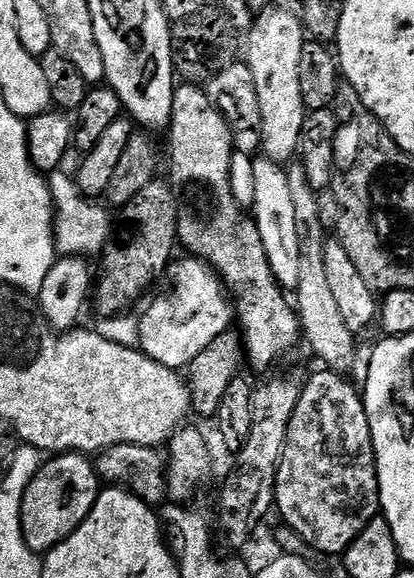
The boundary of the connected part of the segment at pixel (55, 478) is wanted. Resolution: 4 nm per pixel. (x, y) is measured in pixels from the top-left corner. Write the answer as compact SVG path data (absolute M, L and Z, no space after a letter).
M68 452L49 460L40 465L22 498L22 534L30 550L40 556L81 525L101 492L101 480L86 455Z

